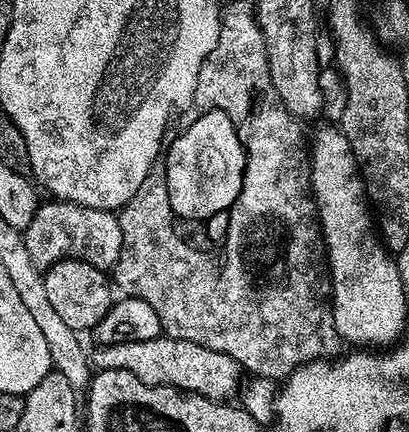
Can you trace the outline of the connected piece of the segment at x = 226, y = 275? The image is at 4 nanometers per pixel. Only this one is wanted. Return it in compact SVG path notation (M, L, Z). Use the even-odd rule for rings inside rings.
M261 82L259 102L253 104L251 108L257 108L257 112L263 112L263 114L259 114L259 118L255 120L255 136L251 136L255 138L255 152L251 154L251 164L248 160L244 160L244 180L239 186L239 194L226 207L221 206L221 210L213 210L213 214L181 214L181 210L173 206L173 194L171 194L171 214L161 214L161 212L153 212L147 198L138 194L131 196L129 203L121 207L119 211L123 228L123 248L116 266L111 271L111 278L122 295L147 300L147 304L155 308L161 321L162 331L168 337L191 340L191 344L203 344L203 348L223 352L231 356L231 360L238 362L242 371L258 378L284 380L290 374L294 374L299 367L309 362L316 362L324 355L321 353L325 350L325 333L329 333L331 349L342 349L343 343L339 332L331 329L333 280L329 277L329 260L325 249L325 236L321 233L321 220L317 216L317 203L313 200L311 150L307 145L307 134L305 138L304 132L301 131L302 123L294 118L291 112L287 112L283 100L279 100L279 92L275 92L275 84L271 82ZM145 214L157 214L157 218L149 218L153 226L145 226Z

